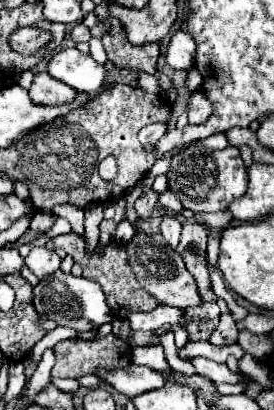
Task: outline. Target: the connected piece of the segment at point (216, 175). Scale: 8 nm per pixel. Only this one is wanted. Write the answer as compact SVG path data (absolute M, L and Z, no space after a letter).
M227 146L225 150L187 148L171 158L167 178L169 190L177 196L183 208L191 212L227 210L229 202L241 198L247 190L247 168L239 156L239 148L233 146Z

